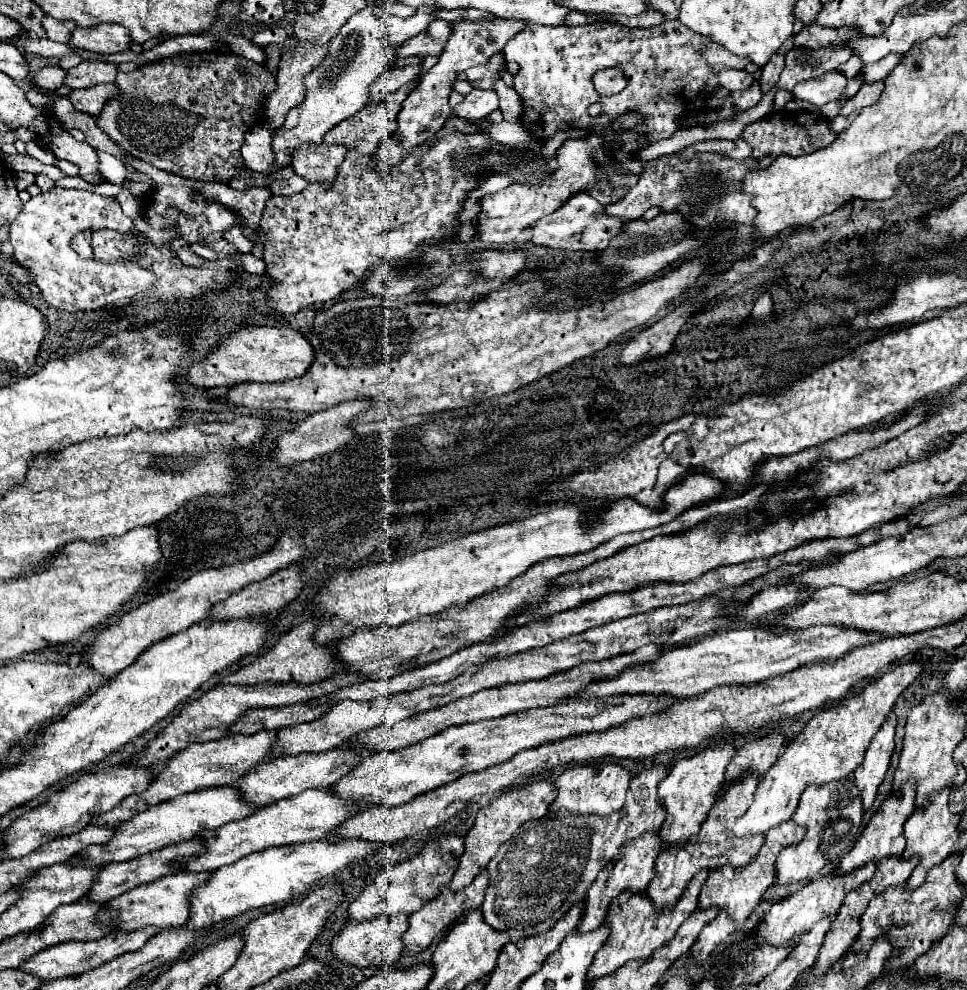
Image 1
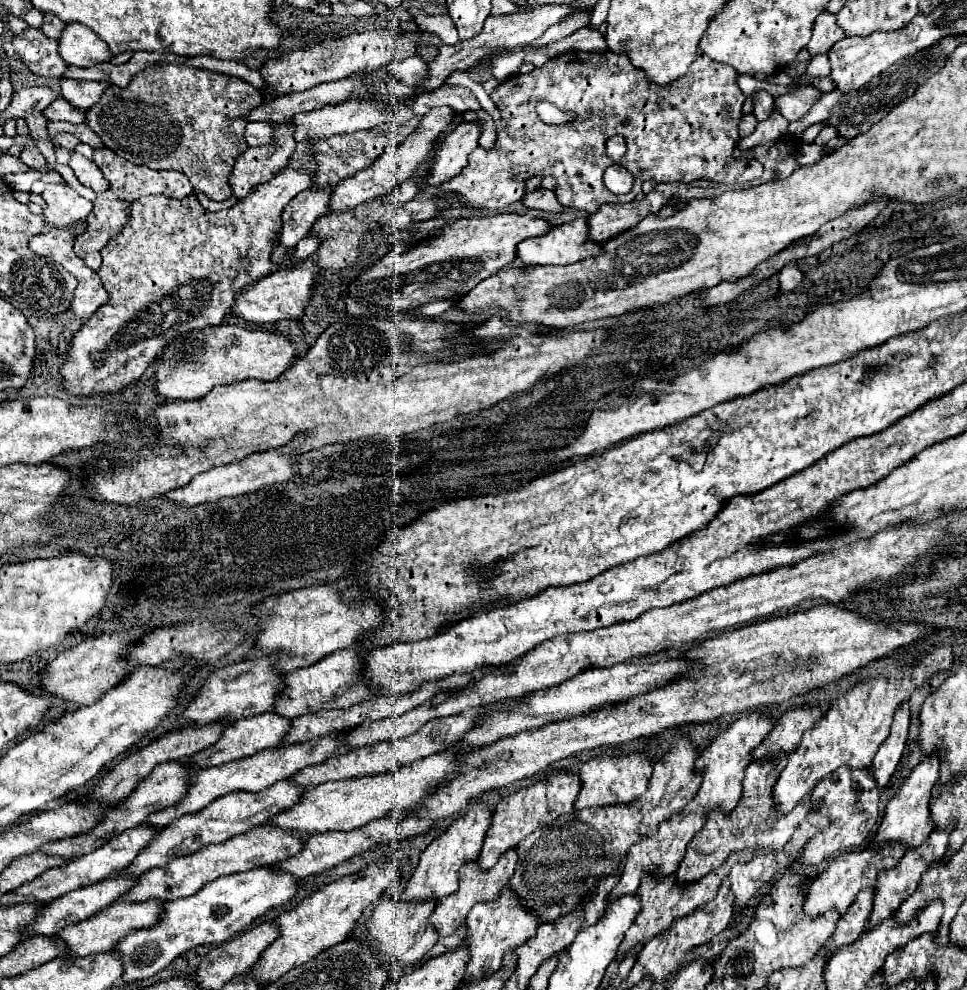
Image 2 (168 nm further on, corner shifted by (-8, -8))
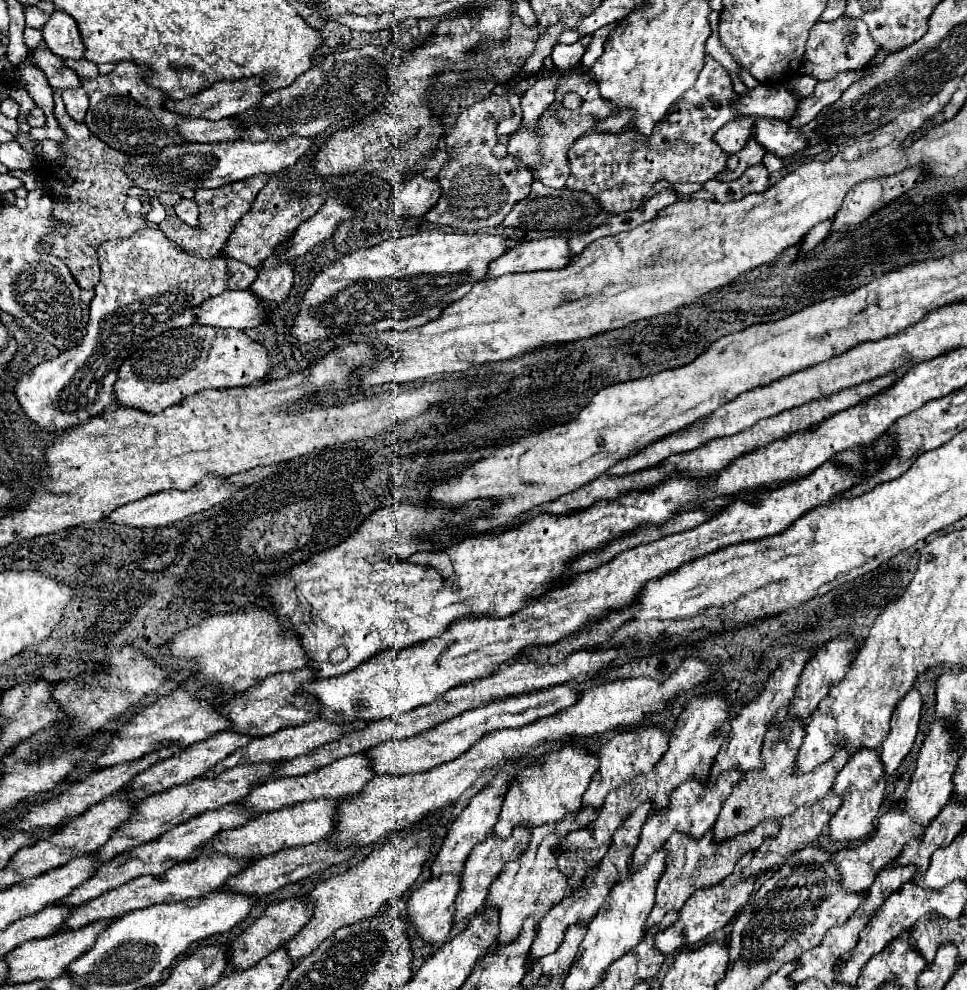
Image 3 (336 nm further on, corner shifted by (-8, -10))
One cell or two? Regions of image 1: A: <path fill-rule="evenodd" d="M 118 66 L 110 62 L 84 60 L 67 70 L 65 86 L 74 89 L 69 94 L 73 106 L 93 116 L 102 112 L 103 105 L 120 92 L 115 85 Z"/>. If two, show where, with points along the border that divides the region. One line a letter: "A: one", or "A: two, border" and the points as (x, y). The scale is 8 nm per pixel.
A: two, border (114, 82), (98, 83), (93, 86), (74, 89)

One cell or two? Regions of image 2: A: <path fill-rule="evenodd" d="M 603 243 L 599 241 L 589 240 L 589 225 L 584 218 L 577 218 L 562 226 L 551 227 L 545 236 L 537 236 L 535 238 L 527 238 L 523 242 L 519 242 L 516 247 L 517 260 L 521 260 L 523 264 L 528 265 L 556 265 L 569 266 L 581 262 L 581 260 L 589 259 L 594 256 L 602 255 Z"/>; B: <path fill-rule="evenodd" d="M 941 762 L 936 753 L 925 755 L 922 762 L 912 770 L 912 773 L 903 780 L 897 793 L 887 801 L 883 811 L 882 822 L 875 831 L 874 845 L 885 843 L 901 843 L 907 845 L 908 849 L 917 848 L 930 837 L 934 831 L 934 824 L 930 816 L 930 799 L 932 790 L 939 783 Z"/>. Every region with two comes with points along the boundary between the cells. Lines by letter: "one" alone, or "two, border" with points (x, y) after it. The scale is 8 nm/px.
A: one
B: one

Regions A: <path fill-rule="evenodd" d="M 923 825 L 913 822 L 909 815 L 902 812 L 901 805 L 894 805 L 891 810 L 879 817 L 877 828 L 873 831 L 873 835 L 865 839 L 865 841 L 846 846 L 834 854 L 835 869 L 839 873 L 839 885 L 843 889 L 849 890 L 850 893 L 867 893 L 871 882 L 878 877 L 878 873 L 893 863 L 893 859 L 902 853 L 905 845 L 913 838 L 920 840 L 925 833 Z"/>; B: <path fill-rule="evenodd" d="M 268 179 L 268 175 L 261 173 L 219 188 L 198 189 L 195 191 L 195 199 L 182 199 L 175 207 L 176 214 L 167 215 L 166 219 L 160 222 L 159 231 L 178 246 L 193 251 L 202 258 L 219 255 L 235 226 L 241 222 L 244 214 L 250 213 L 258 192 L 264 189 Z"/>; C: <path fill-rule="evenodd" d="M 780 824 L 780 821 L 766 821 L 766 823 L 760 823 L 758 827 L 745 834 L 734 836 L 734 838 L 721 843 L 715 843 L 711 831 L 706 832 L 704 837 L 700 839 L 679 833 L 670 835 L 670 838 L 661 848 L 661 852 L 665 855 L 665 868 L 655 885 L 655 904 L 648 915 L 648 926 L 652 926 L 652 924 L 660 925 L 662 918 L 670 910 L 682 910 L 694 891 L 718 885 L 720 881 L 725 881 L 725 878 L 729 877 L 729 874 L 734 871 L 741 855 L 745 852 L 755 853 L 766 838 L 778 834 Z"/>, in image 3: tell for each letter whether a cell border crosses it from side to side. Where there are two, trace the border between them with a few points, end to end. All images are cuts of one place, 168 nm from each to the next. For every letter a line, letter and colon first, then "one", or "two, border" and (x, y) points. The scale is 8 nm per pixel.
A: one
B: two, border (195, 199), (200, 224), (197, 228), (182, 222), (175, 214)
C: one

